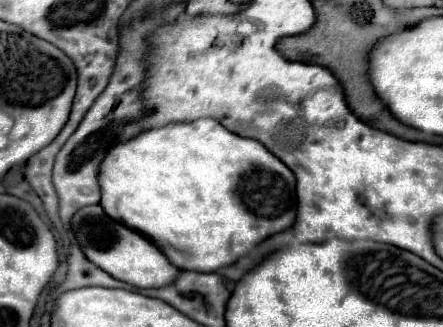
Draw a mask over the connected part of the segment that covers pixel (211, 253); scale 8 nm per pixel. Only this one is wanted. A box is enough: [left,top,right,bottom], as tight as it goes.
[100,119,296,273]

